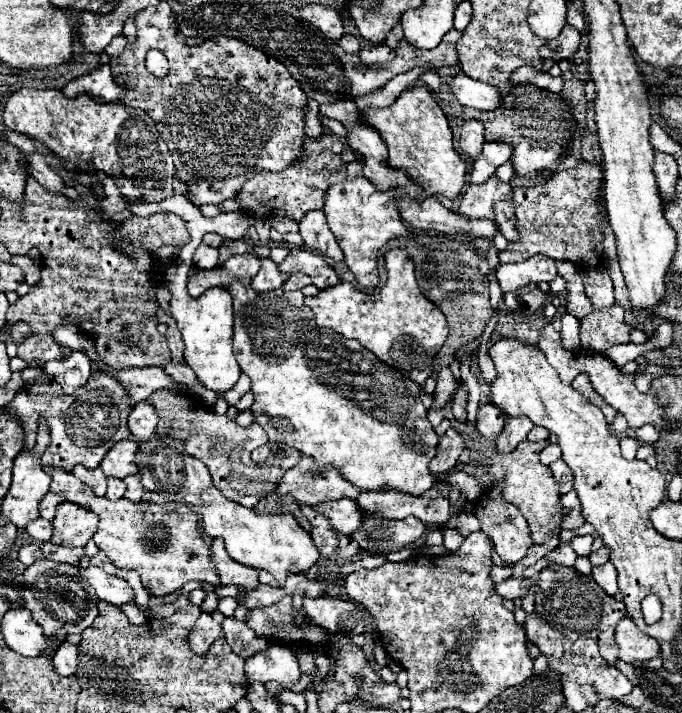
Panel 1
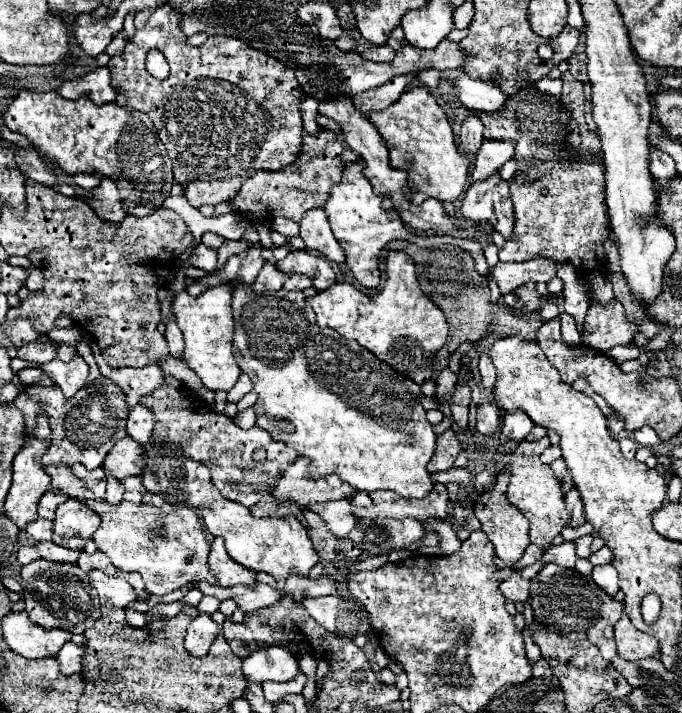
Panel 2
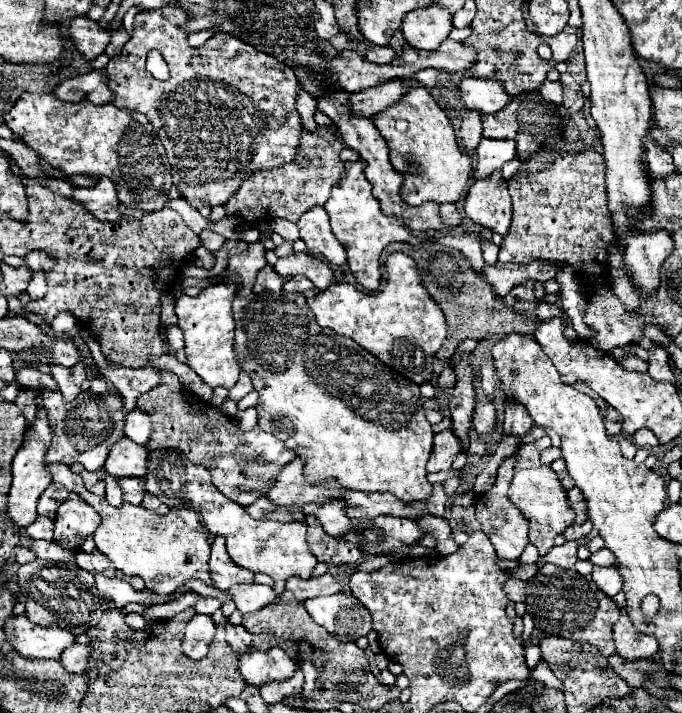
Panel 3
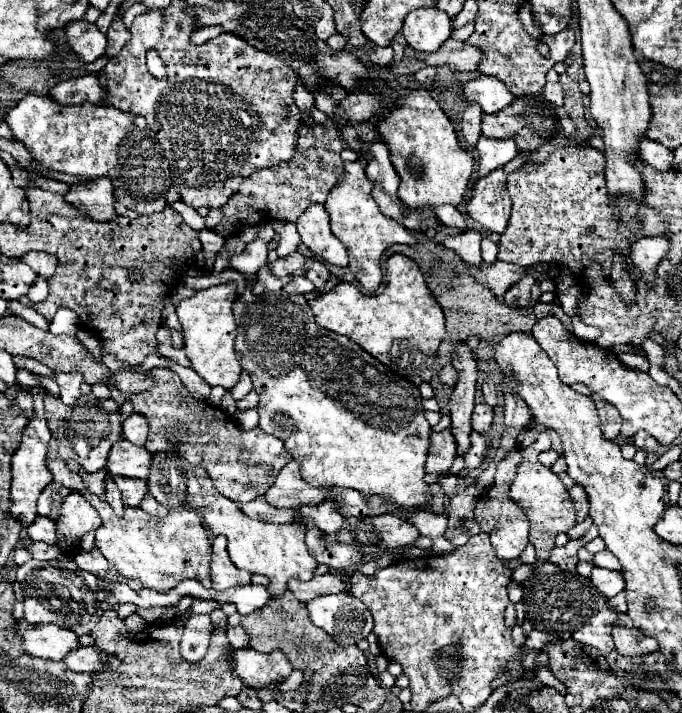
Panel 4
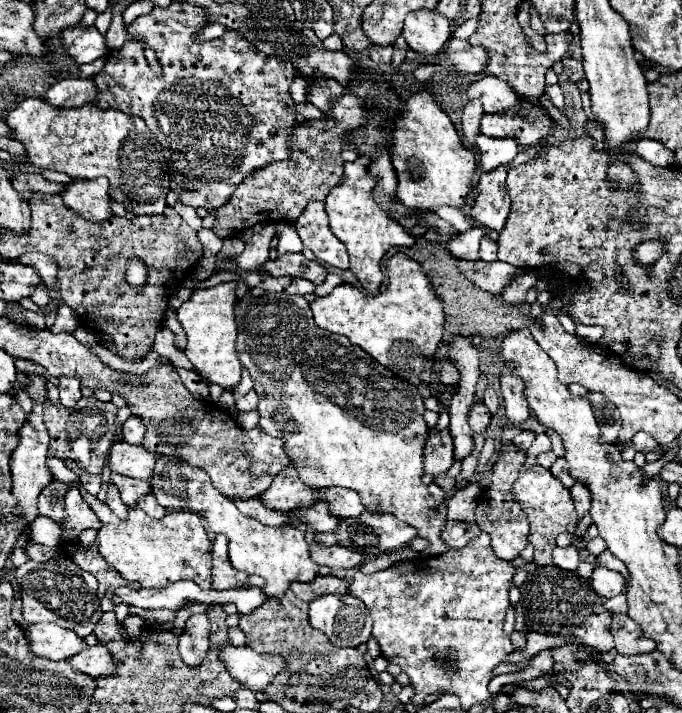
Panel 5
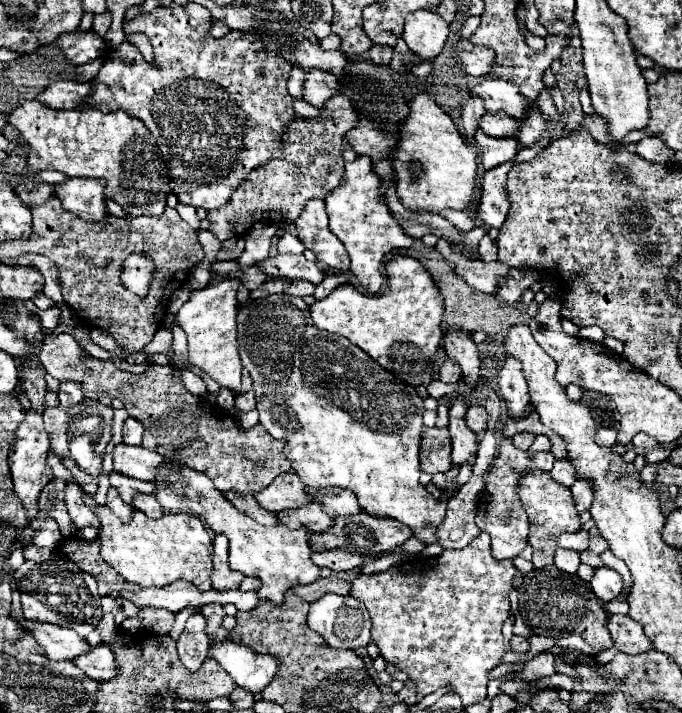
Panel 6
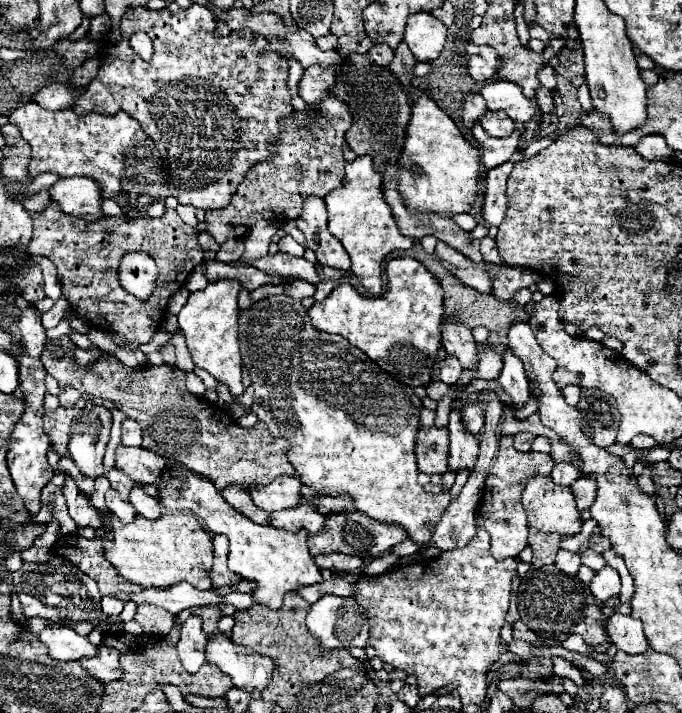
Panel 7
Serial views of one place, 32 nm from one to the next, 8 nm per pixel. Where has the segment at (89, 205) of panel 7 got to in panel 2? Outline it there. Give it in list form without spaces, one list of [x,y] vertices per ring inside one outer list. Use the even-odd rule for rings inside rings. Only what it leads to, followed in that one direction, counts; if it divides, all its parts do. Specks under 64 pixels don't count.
[[[102,178],[100,186],[92,190],[76,190],[76,198],[82,198],[90,204],[90,208],[98,214],[98,218],[108,222],[122,222],[126,212],[122,210],[122,202],[118,200],[118,188],[110,178]]]

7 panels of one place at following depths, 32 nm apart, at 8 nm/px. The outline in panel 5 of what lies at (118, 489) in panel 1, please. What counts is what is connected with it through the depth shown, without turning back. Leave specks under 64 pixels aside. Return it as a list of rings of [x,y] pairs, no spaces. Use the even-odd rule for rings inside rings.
[[[114,484],[108,486],[108,498],[106,498],[106,504],[108,504],[108,508],[110,508],[120,520],[126,520],[126,518],[128,518],[128,506],[120,500],[120,492],[118,492],[118,488],[116,488]]]

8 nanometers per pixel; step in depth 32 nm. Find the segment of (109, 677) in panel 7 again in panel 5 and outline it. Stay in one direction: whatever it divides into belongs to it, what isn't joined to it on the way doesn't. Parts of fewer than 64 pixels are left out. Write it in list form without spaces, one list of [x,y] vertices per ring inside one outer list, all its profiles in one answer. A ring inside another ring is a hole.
[[[96,644],[96,646],[88,646],[86,650],[82,650],[80,654],[68,658],[68,662],[88,674],[90,678],[100,678],[100,676],[110,676],[114,674],[114,662],[112,662],[112,656],[108,652],[106,646],[102,644]]]

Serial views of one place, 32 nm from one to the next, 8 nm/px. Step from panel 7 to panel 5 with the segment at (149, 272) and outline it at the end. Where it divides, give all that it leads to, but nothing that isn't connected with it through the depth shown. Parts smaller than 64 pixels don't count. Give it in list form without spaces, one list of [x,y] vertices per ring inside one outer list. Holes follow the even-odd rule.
[[[130,258],[124,280],[130,288],[134,288],[136,292],[142,292],[144,284],[148,282],[148,264],[140,258]]]

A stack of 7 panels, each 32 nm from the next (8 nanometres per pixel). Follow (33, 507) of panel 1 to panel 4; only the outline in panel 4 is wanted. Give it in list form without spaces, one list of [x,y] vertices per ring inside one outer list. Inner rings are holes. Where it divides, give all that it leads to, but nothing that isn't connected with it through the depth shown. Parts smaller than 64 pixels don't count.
[[[38,384],[38,386],[30,388],[30,392],[34,398],[34,416],[24,426],[22,442],[12,456],[12,508],[10,508],[10,514],[16,520],[20,520],[24,526],[30,526],[34,522],[34,518],[38,516],[36,500],[38,500],[40,492],[52,482],[52,474],[48,472],[48,466],[46,466],[46,448],[50,442],[50,430],[46,426],[44,406],[42,406],[42,398],[44,398],[46,390],[42,384]]]

